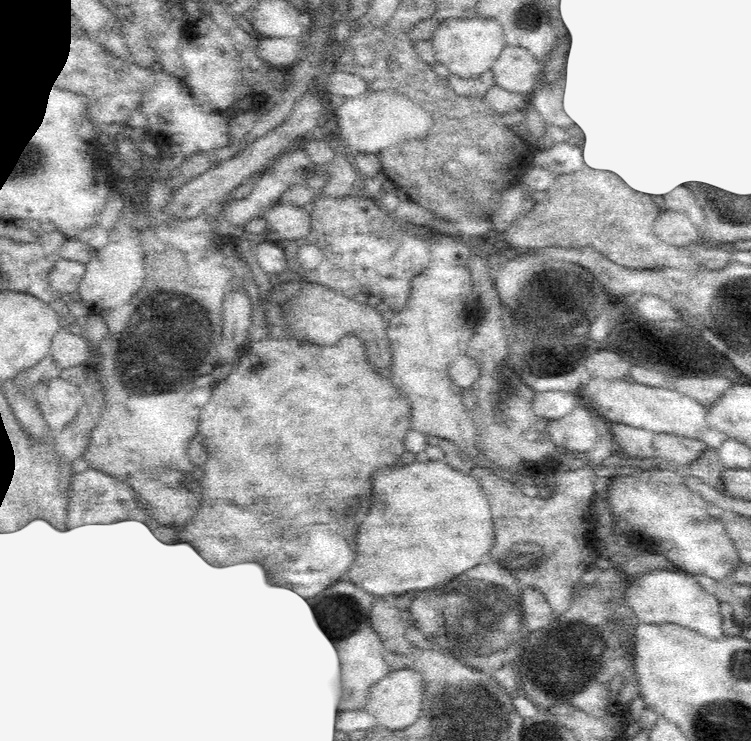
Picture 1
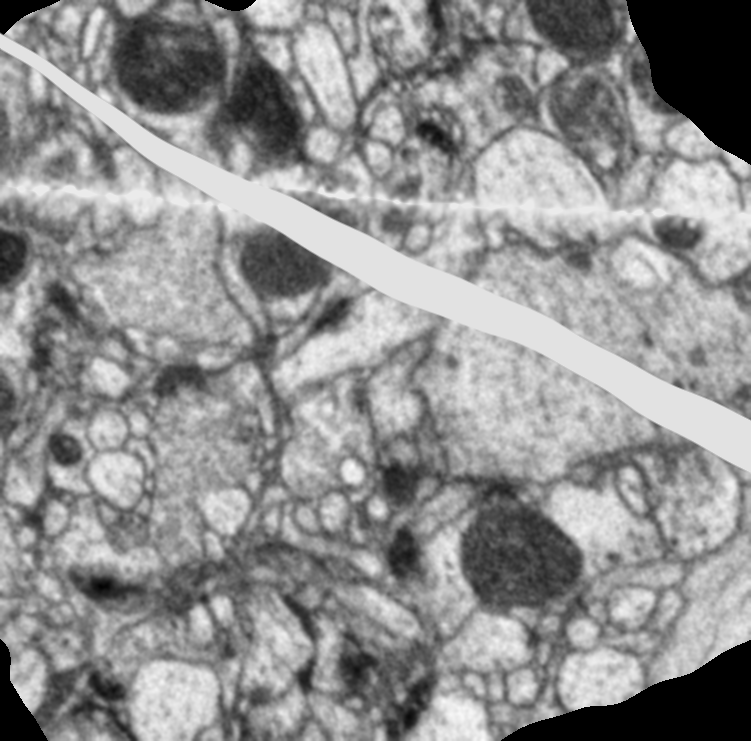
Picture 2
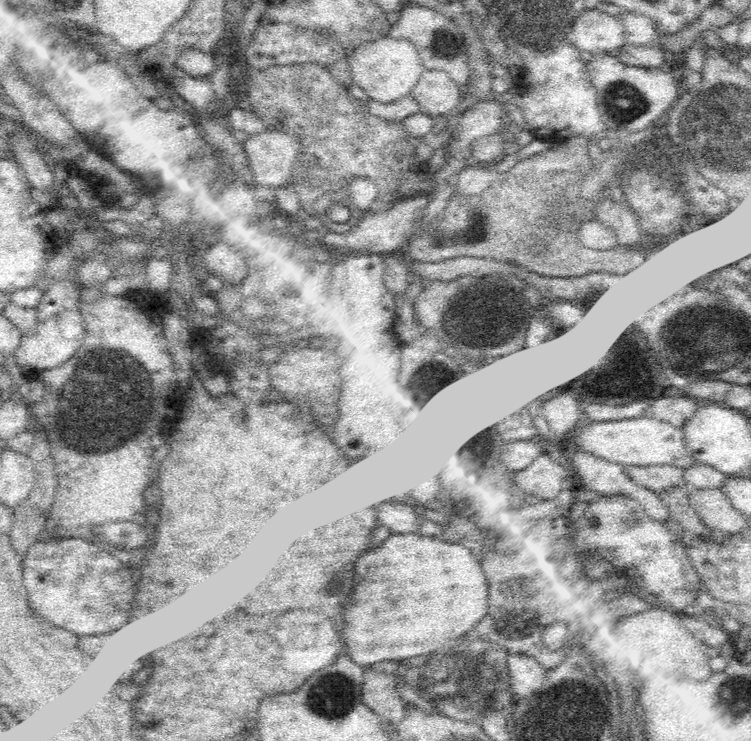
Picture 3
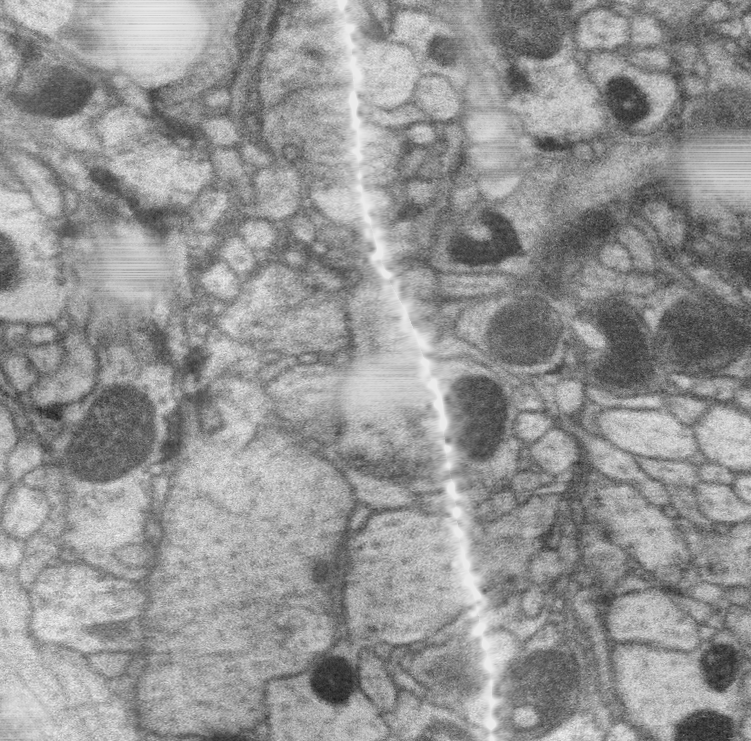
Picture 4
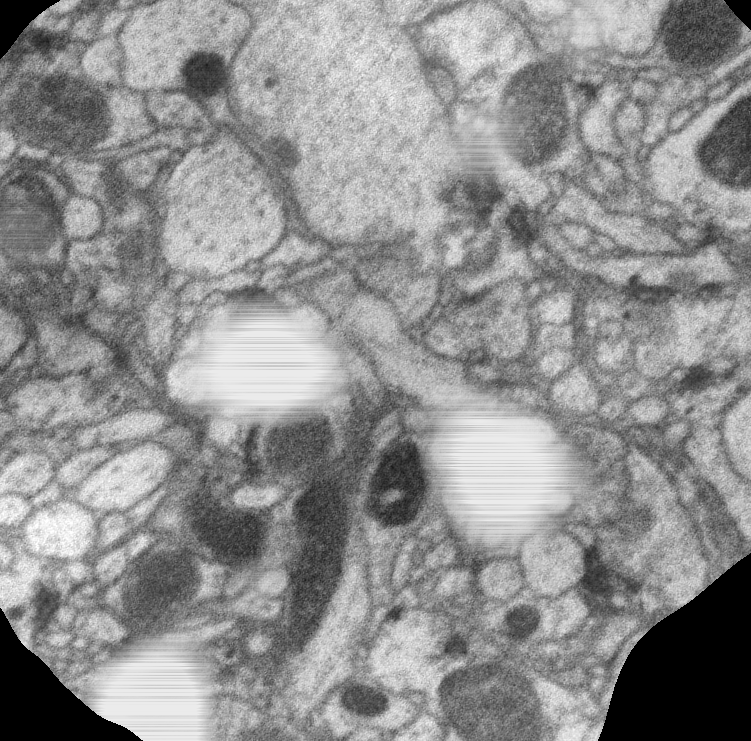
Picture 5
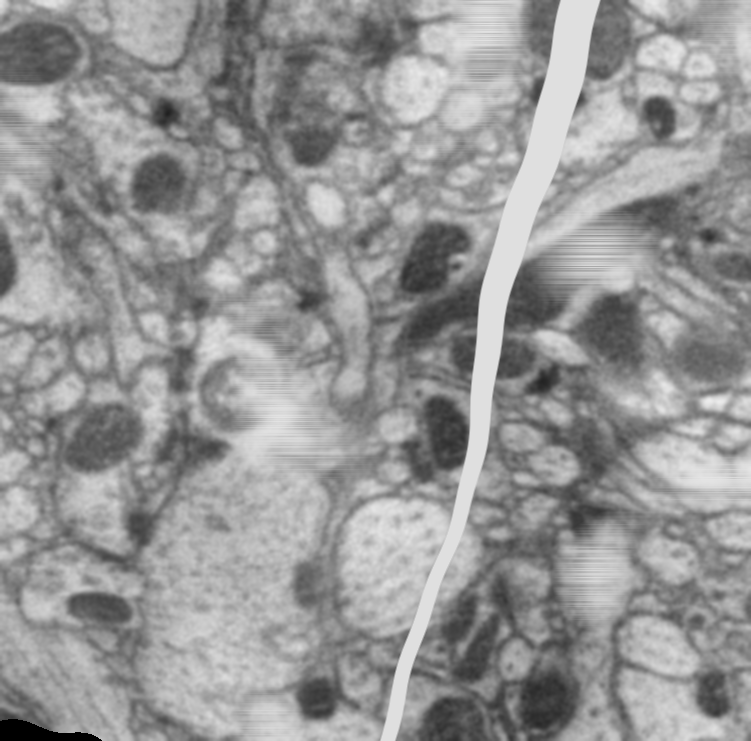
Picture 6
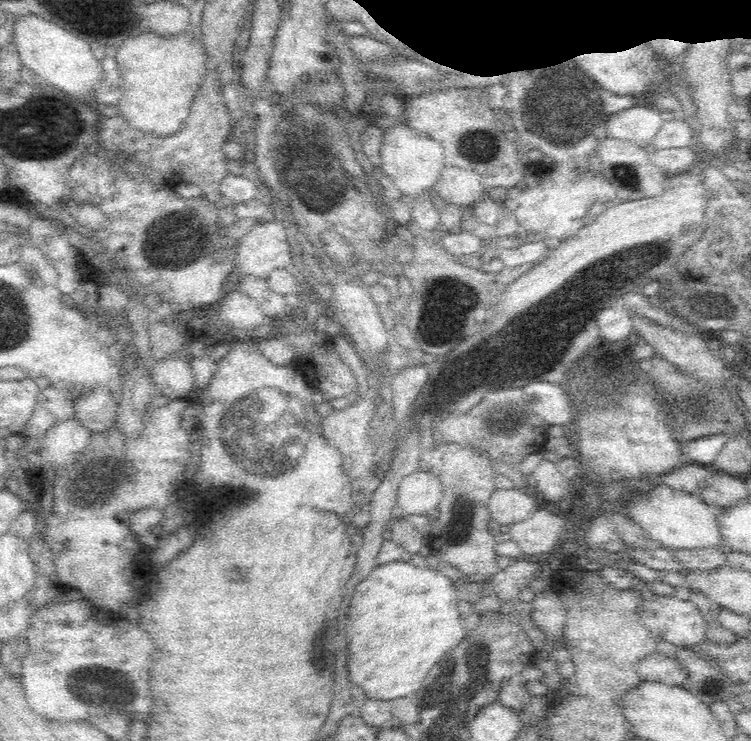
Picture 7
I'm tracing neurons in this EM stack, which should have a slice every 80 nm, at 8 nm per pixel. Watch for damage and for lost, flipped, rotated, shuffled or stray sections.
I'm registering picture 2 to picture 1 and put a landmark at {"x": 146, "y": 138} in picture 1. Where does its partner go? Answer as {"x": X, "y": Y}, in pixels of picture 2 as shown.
{"x": 364, "y": 686}

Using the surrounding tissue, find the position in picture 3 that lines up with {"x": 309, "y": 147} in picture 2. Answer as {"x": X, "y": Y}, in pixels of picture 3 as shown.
{"x": 566, "y": 396}

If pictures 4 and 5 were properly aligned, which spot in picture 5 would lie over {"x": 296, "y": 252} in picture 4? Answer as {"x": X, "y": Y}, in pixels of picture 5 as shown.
{"x": 519, "y": 377}

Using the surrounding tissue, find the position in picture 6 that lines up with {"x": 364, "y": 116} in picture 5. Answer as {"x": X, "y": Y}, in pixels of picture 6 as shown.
{"x": 221, "y": 551}

